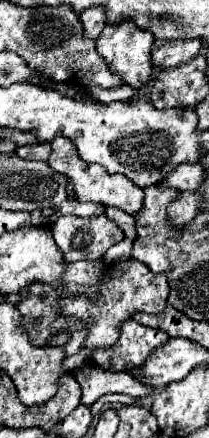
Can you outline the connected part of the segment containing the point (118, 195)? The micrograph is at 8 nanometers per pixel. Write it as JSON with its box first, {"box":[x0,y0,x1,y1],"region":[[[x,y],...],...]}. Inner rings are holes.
{"box":[48,137,144,217],"region":[[[56,137],[56,141],[52,141],[52,157],[48,159],[48,165],[52,169],[56,169],[58,173],[64,173],[74,185],[76,185],[76,197],[84,203],[102,203],[102,205],[110,205],[110,207],[118,207],[122,211],[126,211],[128,215],[136,217],[136,213],[142,209],[142,199],[144,199],[144,191],[132,183],[130,179],[126,179],[124,175],[110,175],[104,167],[100,165],[90,165],[84,163],[78,157],[76,147],[72,145],[72,141],[68,141],[66,137]]]}

